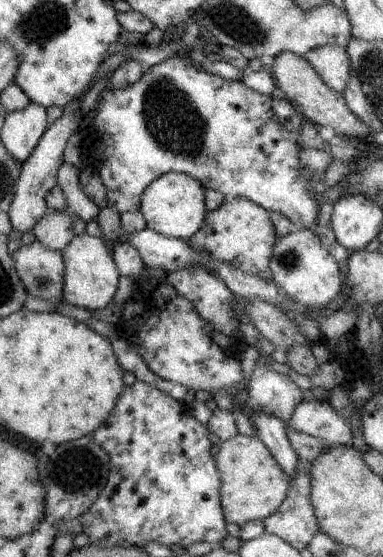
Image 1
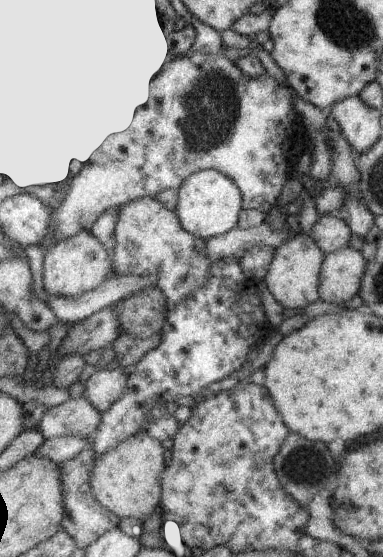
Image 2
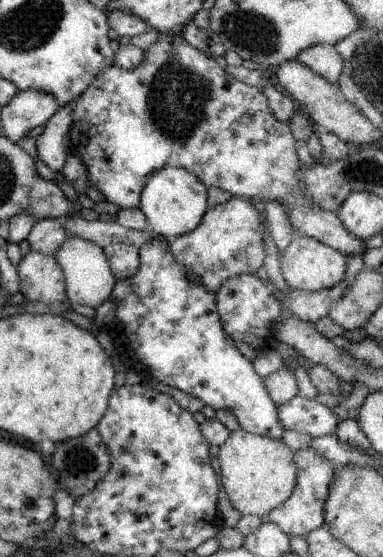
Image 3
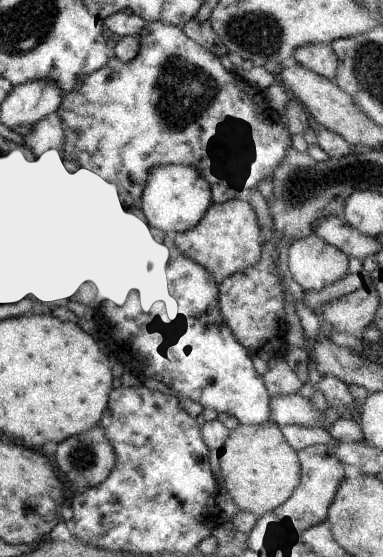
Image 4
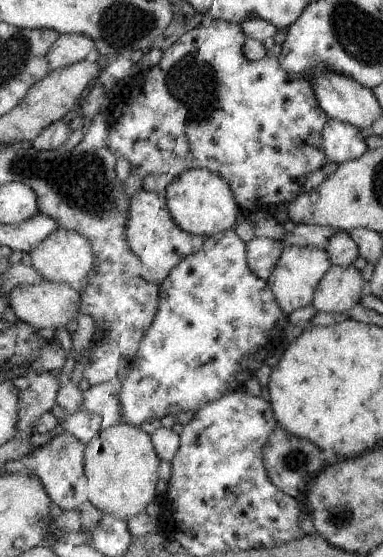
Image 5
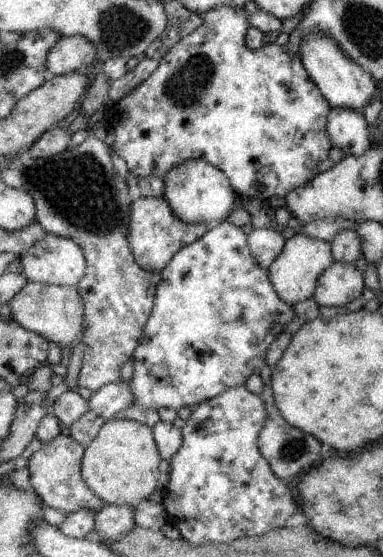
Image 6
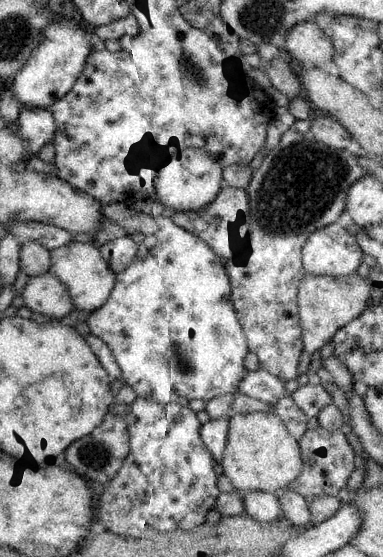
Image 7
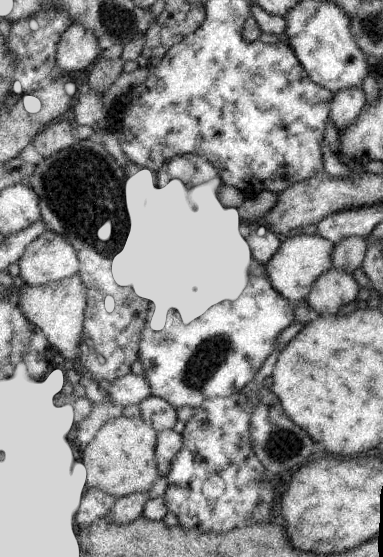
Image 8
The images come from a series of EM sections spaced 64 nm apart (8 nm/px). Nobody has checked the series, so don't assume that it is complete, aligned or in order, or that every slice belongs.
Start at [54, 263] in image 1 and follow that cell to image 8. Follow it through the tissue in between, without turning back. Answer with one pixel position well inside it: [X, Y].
[334, 289]

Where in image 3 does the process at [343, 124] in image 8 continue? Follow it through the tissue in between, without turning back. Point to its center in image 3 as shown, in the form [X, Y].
[53, 147]

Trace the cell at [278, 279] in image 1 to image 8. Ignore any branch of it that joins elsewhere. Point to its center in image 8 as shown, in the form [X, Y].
[48, 259]

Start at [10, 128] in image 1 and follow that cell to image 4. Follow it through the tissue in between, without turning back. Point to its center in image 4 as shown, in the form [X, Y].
[29, 103]

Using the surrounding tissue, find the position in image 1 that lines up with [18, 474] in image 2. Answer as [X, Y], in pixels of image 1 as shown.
[364, 474]

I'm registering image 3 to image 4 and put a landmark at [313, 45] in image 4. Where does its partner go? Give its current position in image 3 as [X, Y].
[313, 45]

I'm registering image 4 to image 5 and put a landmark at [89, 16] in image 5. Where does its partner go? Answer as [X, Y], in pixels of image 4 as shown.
[295, 23]

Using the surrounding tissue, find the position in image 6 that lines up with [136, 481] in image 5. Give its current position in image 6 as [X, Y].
[138, 474]

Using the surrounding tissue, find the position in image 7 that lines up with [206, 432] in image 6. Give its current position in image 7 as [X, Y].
[176, 424]

